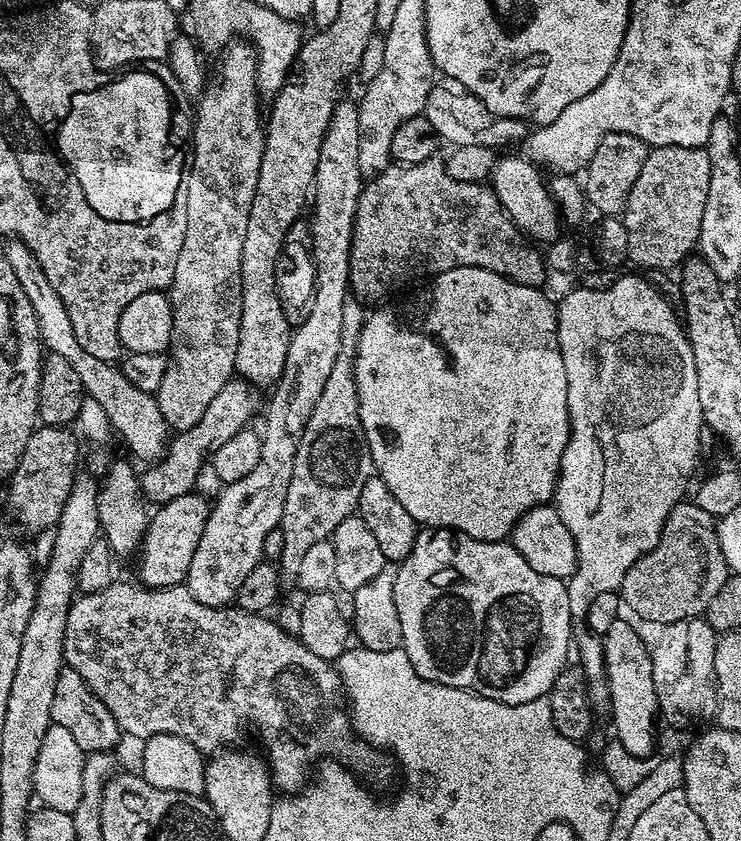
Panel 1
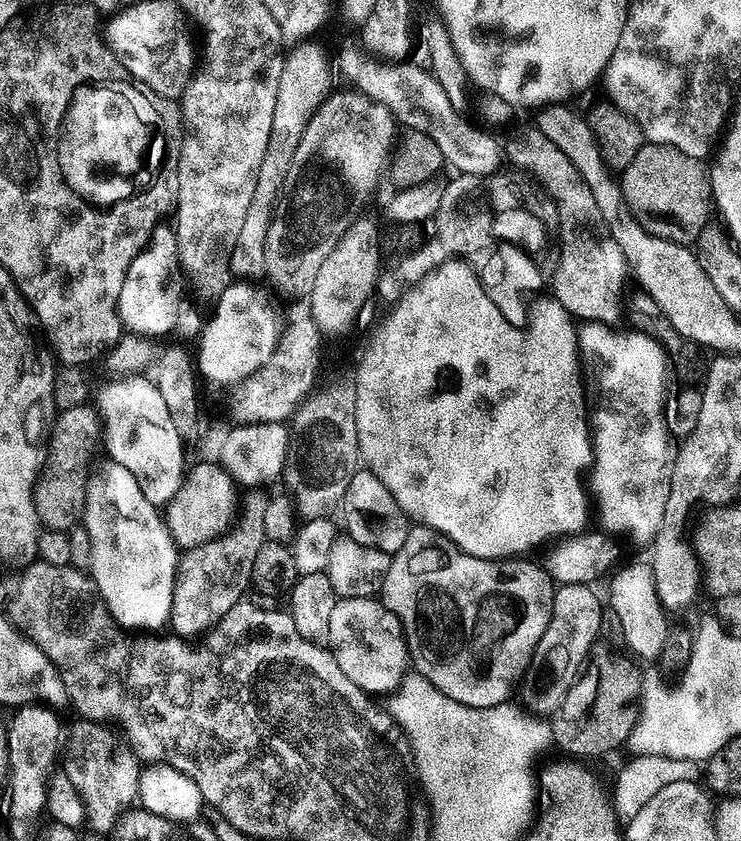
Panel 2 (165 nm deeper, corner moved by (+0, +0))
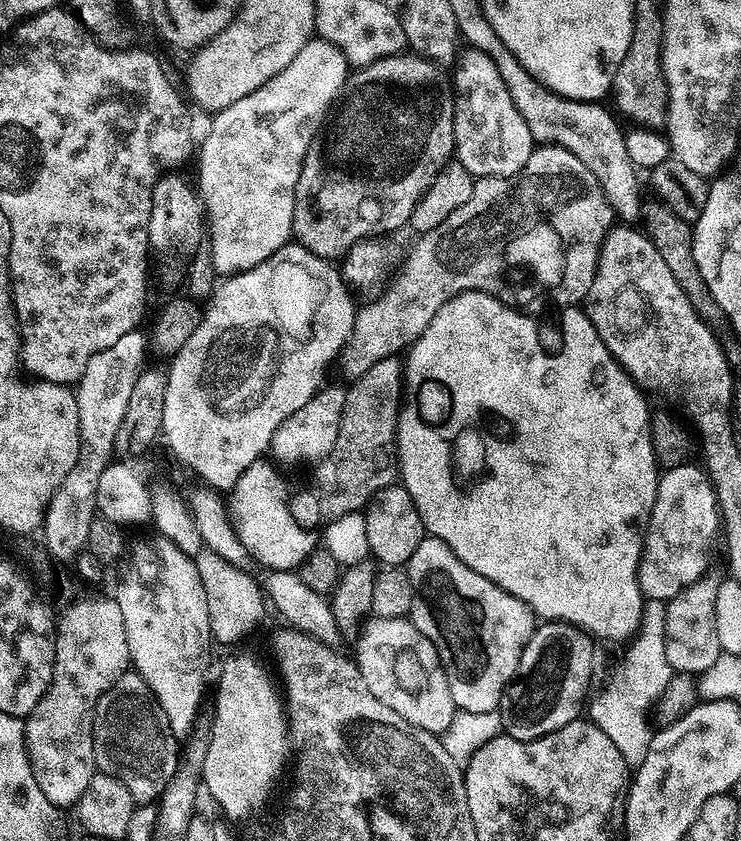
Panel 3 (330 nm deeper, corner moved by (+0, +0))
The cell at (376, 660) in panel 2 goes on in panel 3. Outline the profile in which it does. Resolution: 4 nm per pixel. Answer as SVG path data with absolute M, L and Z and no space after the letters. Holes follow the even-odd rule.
M365 619L355 641L354 663L366 682L366 690L394 710L415 728L442 734L458 711L454 698L450 698L450 686L446 682L444 667L440 665L434 646L412 625L411 619Z

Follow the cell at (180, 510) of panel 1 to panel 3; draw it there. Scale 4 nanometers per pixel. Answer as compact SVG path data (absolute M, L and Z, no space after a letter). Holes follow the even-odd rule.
M268 458L251 464L230 489L232 497L227 497L226 511L242 546L246 546L255 563L257 560L264 570L291 572L299 569L302 561L317 547L318 540L307 527L301 527L294 520L288 506L290 488L284 485L278 471L277 465Z

